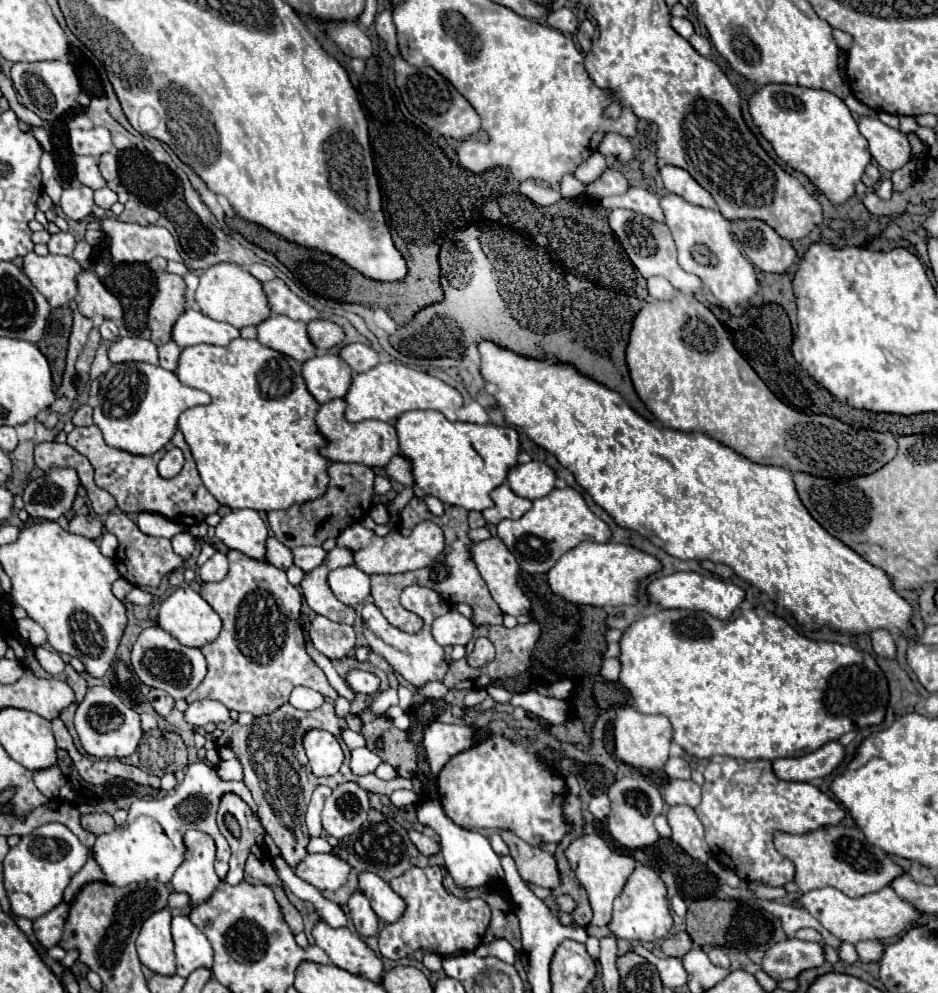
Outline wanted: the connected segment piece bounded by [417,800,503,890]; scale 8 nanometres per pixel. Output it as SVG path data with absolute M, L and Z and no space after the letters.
M421 800L417 802L417 816L423 826L431 826L441 838L441 852L445 856L445 868L453 876L457 888L471 890L481 886L491 886L495 882L503 882L503 868L499 856L491 850L491 844L479 832L465 830L457 826L441 808L437 800Z

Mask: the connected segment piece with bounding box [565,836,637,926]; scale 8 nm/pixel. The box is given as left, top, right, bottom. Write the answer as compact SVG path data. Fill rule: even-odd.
M581 836L571 842L571 846L565 852L567 860L571 862L571 868L575 870L579 882L589 894L589 902L593 906L593 926L607 926L611 922L613 914L613 902L621 894L627 878L633 874L637 862L629 856L613 852L607 842L601 836Z

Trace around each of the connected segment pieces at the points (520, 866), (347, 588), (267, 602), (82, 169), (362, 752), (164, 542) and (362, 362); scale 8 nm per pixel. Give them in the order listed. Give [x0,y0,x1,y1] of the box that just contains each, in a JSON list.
[[501,830,561,890],[327,566,371,608],[185,550,337,716],[75,156,107,190],[351,748,383,776],[105,512,183,586],[339,344,379,372]]

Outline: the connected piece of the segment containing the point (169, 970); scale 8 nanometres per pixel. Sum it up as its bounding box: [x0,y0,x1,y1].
[137,908,175,976]

